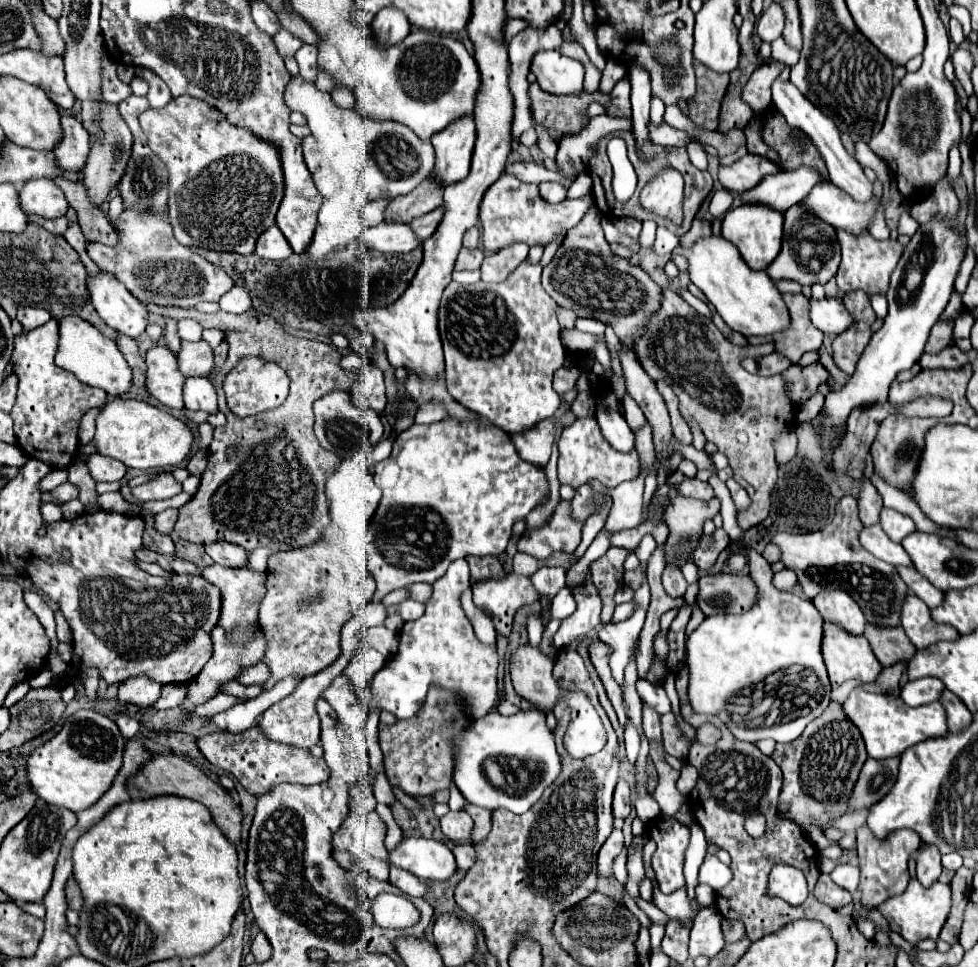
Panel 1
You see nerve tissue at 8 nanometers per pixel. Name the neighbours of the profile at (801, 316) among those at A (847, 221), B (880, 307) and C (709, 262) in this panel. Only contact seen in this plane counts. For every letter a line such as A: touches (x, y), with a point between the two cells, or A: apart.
A: apart
B: apart
C: touches (783, 328)

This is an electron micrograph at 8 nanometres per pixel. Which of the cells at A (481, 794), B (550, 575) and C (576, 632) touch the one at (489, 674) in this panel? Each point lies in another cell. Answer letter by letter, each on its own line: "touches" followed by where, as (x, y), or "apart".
A: touches (482, 716)
B: apart
C: apart

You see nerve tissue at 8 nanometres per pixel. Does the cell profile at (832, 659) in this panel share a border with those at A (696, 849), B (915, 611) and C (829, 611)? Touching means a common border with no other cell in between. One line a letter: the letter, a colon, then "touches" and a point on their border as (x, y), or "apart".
A: apart
B: apart
C: touches (842, 628)

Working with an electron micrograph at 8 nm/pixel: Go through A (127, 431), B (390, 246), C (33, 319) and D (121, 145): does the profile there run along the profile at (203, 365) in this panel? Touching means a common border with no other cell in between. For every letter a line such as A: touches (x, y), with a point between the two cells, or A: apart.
A: apart
B: apart
C: apart
D: apart

